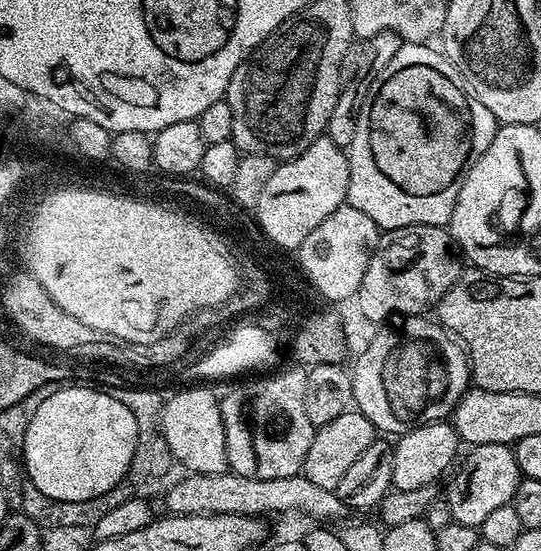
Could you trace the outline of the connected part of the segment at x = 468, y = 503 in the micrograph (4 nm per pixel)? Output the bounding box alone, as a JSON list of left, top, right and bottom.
[446,444,522,528]

